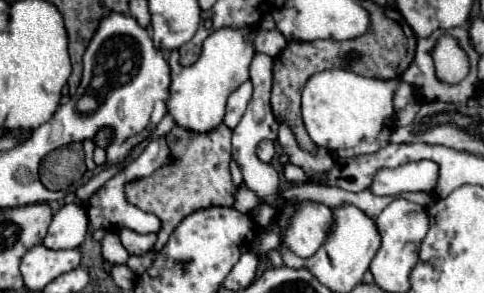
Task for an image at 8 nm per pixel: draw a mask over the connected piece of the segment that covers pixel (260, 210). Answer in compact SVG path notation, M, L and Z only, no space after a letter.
M258 203L258 205L250 211L250 215L252 215L252 219L256 221L258 227L266 227L266 225L272 221L272 217L276 215L276 209L270 207L268 203Z

